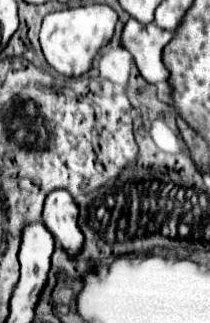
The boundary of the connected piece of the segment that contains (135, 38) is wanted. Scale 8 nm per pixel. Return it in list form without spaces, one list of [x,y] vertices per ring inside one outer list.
[[[130,19],[122,29],[120,43],[130,51],[140,75],[148,83],[162,83],[170,77],[170,71],[162,61],[162,51],[172,41],[172,37],[172,31],[160,31],[160,27],[154,23],[140,25]]]

